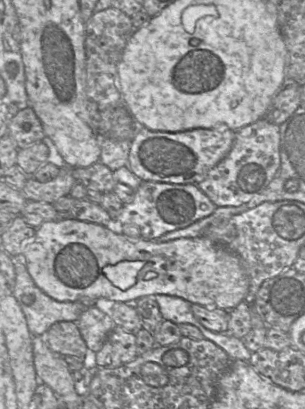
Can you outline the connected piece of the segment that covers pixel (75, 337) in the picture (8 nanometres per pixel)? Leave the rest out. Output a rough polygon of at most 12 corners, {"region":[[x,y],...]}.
{"region":[[75,322],[53,324],[44,339],[54,353],[85,358]]}

